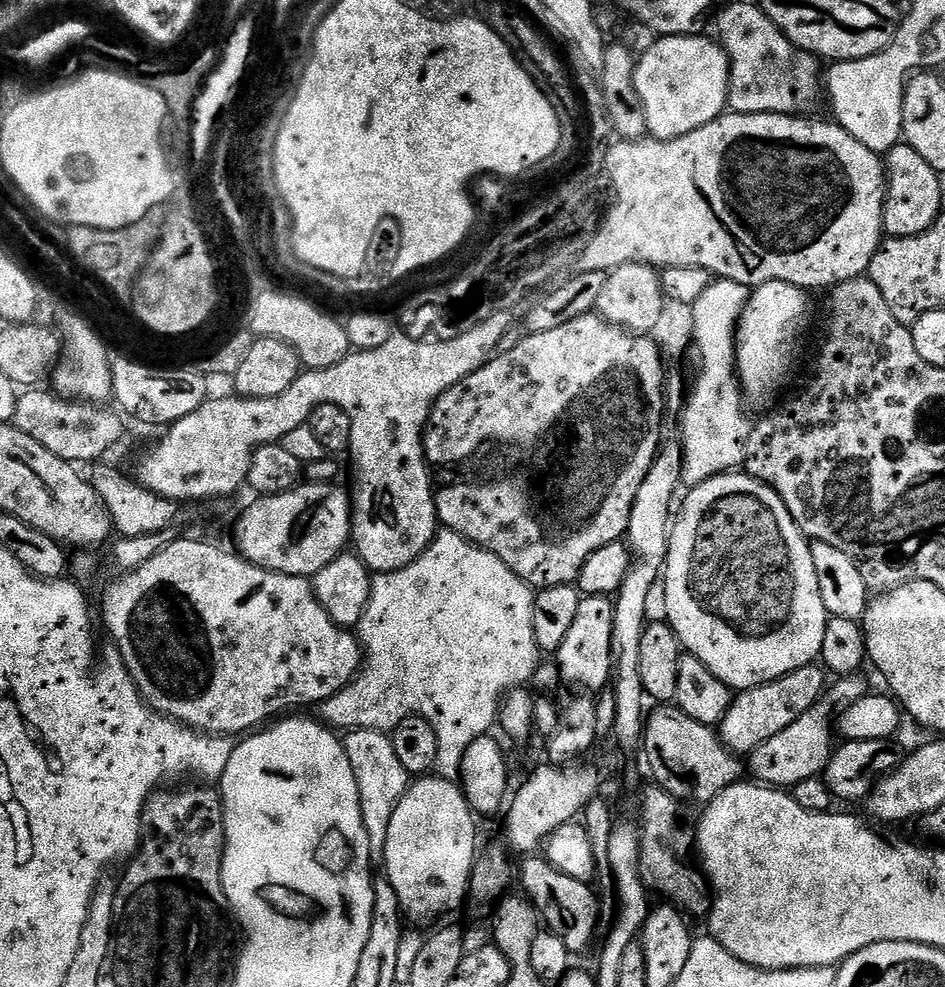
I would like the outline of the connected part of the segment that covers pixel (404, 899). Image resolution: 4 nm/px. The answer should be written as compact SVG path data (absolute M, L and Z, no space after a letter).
M428 774L417 779L396 804L390 818L390 830L386 834L386 846L382 853L386 878L398 894L401 913L416 924L428 924L439 916L456 908L469 895L468 881L472 878L472 867L478 855L476 848L476 821L464 789L443 775Z

